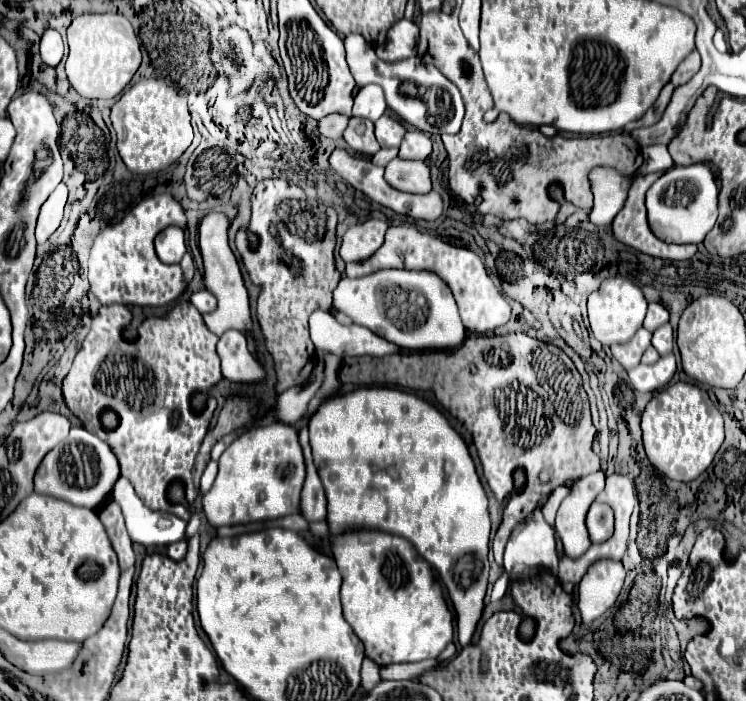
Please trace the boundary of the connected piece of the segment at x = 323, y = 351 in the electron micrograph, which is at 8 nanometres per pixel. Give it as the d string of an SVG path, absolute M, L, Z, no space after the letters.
M315 311L309 318L310 338L315 345L315 351L319 361L323 361L325 355L339 355L339 357L361 357L361 355L389 355L389 353L397 353L399 347L391 345L389 341L385 341L383 337L375 335L373 331L369 331L367 327L359 327L359 325L341 325L333 313L329 311Z

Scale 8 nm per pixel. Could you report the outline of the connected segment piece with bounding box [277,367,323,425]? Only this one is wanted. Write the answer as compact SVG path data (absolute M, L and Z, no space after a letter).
M315 367L315 371L311 373L305 385L291 387L285 393L281 393L277 399L277 421L287 423L287 425L297 423L303 417L307 403L319 389L321 381L323 381L323 367Z

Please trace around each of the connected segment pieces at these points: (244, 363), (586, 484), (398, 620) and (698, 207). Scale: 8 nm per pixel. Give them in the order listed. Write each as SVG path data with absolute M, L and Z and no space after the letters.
M235 329L225 331L219 337L217 353L221 357L221 371L229 381L255 383L265 379L265 371L259 361L249 353L247 339Z
M603 471L575 481L571 495L563 499L557 511L557 531L563 543L563 551L571 559L581 557L591 545L587 527L585 527L585 515L595 495L601 493L603 487L605 487Z
M313 521L309 529L315 537L327 537L331 543L333 559L337 561L337 567L343 575L343 615L357 633L357 637L363 641L365 655L371 661L381 667L391 663L419 663L425 659L435 659L447 647L447 643L453 641L453 615L447 609L443 589L435 579L431 565L423 557L419 557L415 547L405 537L383 533L377 529L357 529L343 535L333 535L327 521Z
M709 165L673 167L647 191L647 217L651 231L667 243L701 243L717 221L717 177Z

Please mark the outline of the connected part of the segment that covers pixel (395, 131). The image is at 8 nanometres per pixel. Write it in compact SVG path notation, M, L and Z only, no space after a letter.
M383 115L379 121L375 121L375 137L381 147L399 147L403 135L405 135L405 127L393 117Z

